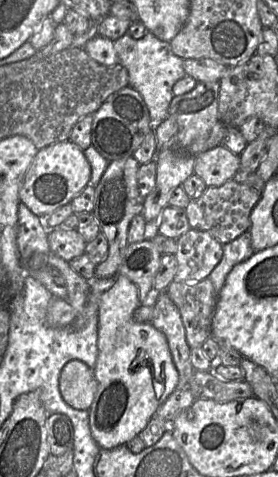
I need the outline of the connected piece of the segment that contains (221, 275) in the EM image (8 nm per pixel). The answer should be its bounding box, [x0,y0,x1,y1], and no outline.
[209,232,255,293]

